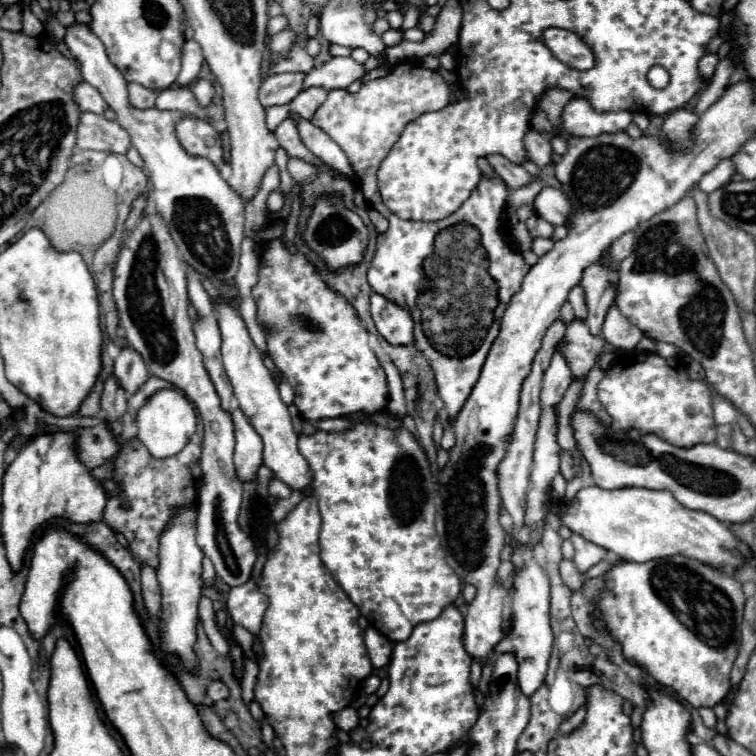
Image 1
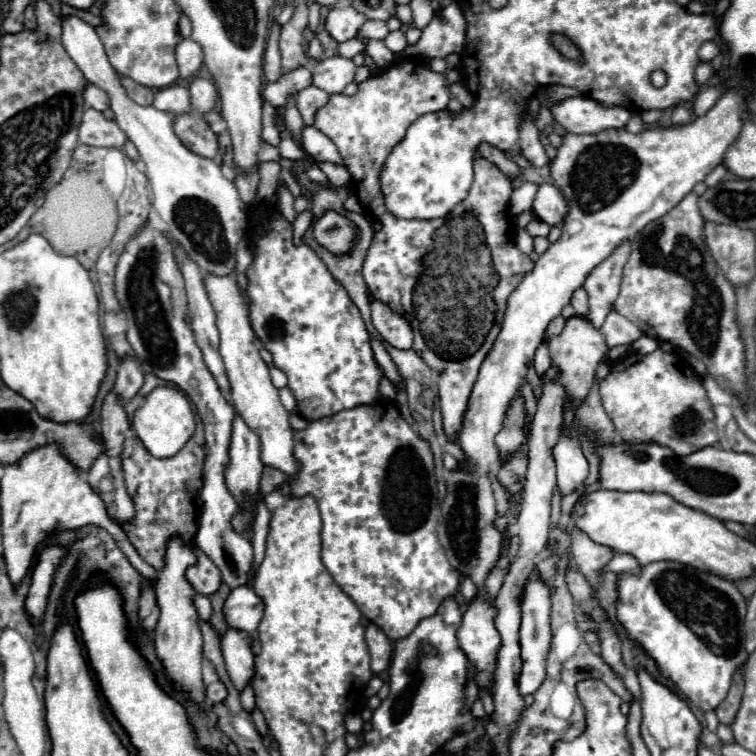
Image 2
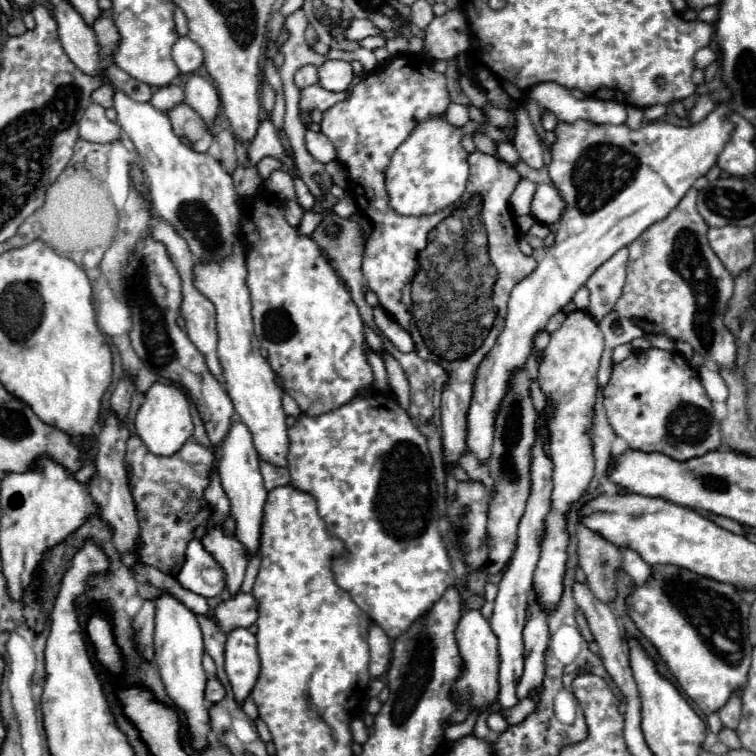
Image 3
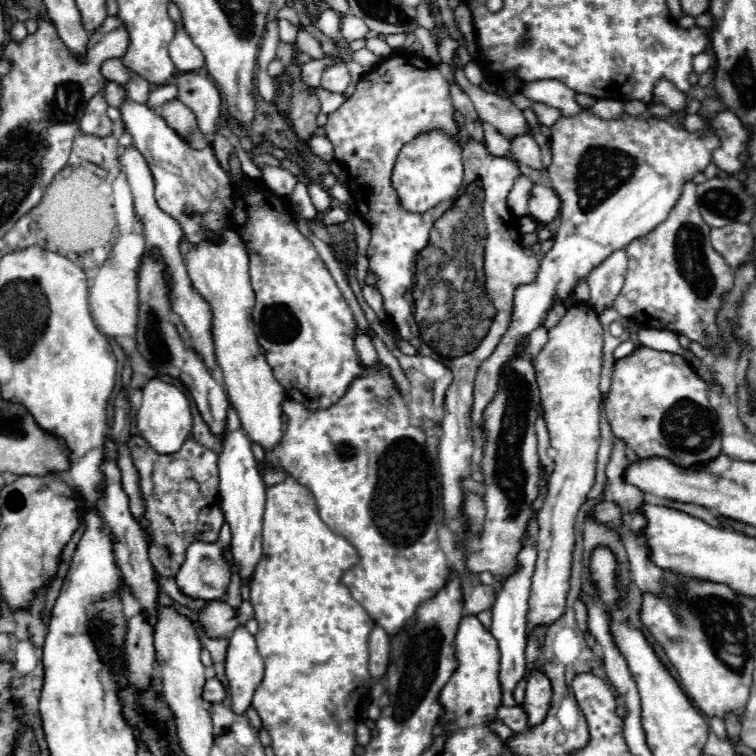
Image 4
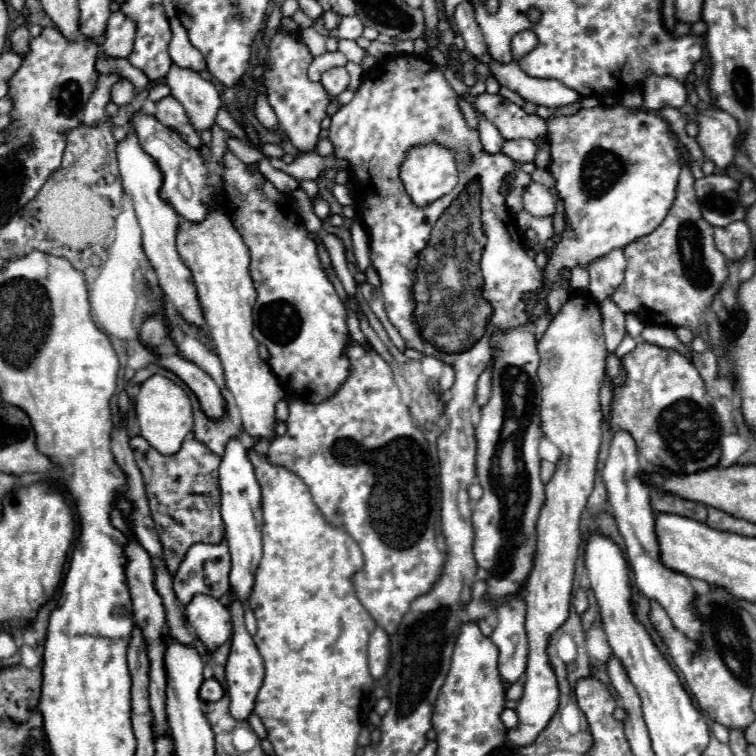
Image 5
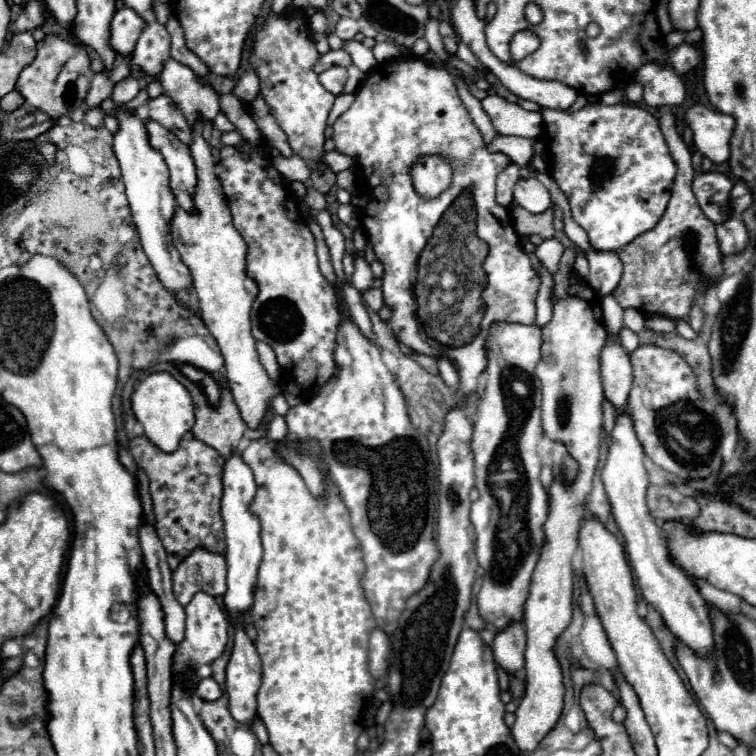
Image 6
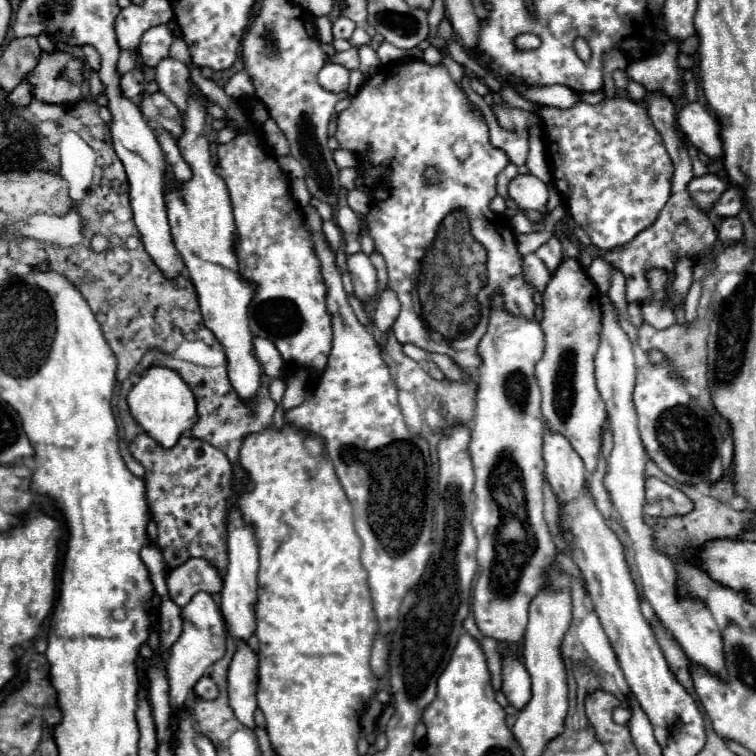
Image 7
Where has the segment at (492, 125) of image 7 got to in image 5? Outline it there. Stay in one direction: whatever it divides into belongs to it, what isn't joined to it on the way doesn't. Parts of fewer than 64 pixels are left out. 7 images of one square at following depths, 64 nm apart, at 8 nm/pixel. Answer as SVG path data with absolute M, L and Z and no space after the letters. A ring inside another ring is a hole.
M508 140L502 148L502 152L506 156L510 156L516 164L530 164L536 160L536 152L538 152L538 146L532 142L532 140Z

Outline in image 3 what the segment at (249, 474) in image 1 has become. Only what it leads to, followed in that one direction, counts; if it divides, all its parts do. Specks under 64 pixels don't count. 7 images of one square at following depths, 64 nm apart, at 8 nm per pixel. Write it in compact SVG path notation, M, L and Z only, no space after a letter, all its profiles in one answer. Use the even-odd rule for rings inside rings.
M236 422L228 436L222 442L220 448L220 460L218 460L218 474L222 488L226 496L230 498L232 504L232 516L236 518L236 538L246 546L250 554L258 550L258 540L260 540L260 524L262 524L262 508L266 502L266 488L262 484L262 474L260 474L260 460L254 448L254 440L246 424Z

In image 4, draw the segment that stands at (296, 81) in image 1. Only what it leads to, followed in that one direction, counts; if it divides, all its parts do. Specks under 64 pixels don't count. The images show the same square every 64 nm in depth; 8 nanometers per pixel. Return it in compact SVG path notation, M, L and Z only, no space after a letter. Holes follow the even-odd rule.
M320 58L320 60L310 60L310 62L306 62L306 64L300 68L300 80L302 80L306 86L318 86L324 68L326 68L328 64L332 64L332 62L334 62L332 58Z

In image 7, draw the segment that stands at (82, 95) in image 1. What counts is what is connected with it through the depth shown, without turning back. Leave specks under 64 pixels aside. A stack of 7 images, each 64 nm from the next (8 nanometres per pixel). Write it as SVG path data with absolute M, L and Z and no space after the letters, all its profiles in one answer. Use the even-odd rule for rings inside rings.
M134 68L128 74L124 74L120 78L120 90L122 90L122 96L126 96L130 100L136 100L144 92L144 74L142 74L142 70Z

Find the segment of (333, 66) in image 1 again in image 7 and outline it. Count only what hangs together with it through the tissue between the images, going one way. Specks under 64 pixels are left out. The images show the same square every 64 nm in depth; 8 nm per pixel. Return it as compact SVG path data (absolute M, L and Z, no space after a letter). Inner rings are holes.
M326 64L318 74L318 82L330 92L344 92L348 88L348 70L340 64Z

